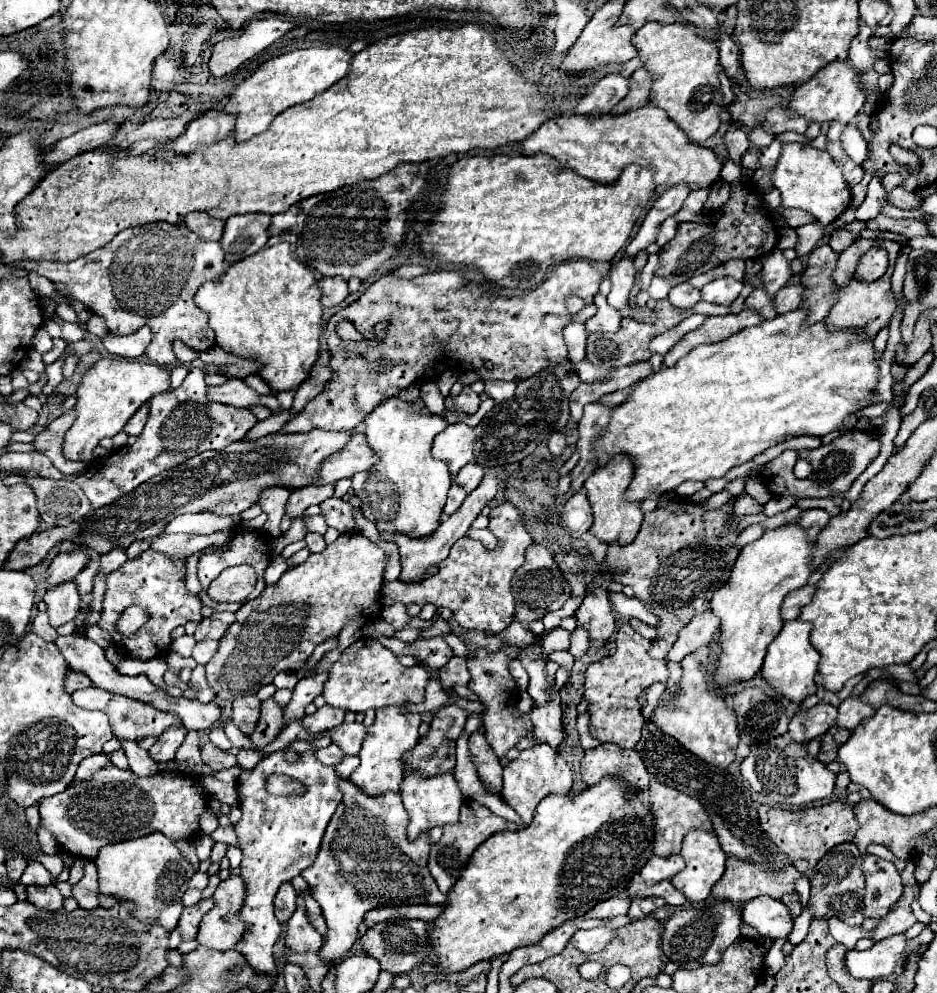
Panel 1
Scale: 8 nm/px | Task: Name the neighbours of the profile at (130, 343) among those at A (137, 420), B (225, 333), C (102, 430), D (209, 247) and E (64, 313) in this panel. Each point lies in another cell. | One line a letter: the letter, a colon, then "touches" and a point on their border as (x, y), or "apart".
A: apart
B: apart
C: touches (120, 357)
D: touches (135, 332)
E: apart

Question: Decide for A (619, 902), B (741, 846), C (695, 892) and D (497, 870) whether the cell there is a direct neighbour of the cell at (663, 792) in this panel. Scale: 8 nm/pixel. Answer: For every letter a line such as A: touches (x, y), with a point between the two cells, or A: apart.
A: apart
B: touches (690, 796)
C: touches (689, 832)
D: touches (653, 822)

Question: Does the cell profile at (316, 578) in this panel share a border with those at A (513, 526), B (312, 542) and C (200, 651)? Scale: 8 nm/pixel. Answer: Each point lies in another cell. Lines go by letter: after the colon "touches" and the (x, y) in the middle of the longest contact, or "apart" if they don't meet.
A: touches (379, 595)
B: touches (319, 552)
C: touches (214, 653)

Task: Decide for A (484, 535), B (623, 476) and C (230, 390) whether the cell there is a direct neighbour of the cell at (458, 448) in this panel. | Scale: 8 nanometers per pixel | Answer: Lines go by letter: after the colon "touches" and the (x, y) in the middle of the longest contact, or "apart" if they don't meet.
A: apart
B: apart
C: apart

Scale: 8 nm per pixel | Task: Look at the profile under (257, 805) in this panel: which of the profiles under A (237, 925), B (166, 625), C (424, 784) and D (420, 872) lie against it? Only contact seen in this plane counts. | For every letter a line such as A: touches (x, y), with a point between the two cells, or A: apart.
A: touches (240, 909)
B: apart
C: apart
D: touches (326, 825)

